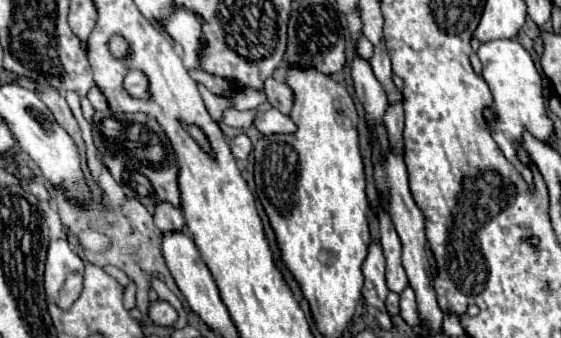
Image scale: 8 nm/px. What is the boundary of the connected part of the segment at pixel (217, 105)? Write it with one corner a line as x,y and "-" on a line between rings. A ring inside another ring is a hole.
197,83
197,87
199,87
199,93
201,93
203,101
205,101
205,107
207,107
209,115
211,115
217,123
221,123
221,121
223,121
223,111
235,107
233,97
221,97
221,95
215,95
215,93
211,93
207,87
203,87
201,83

